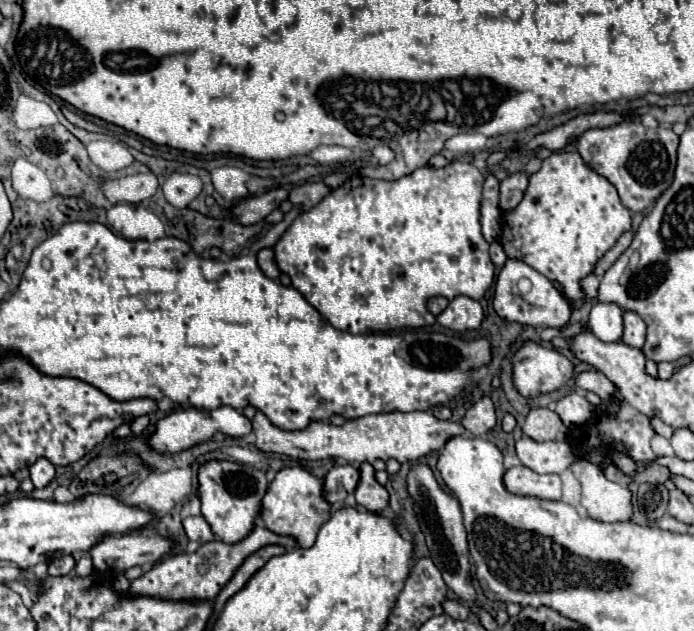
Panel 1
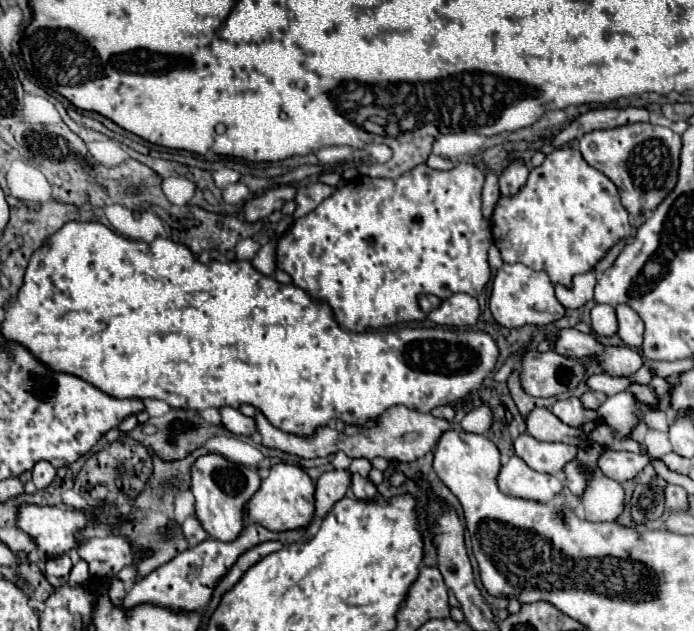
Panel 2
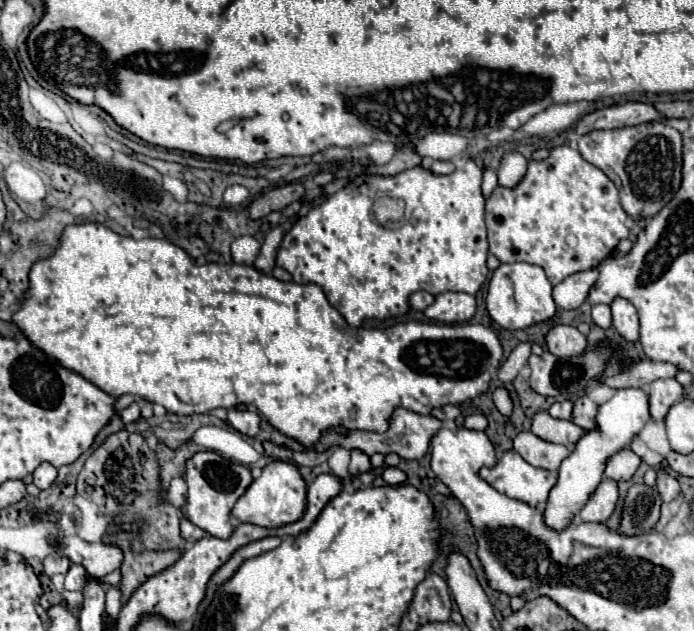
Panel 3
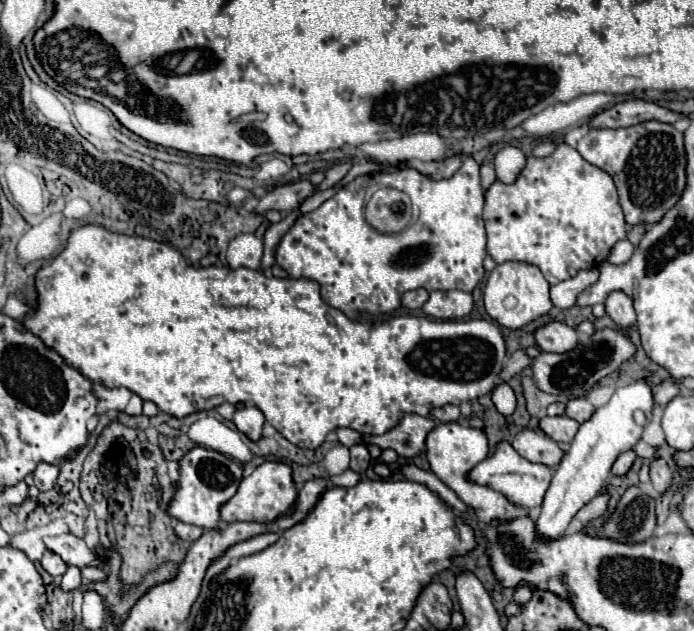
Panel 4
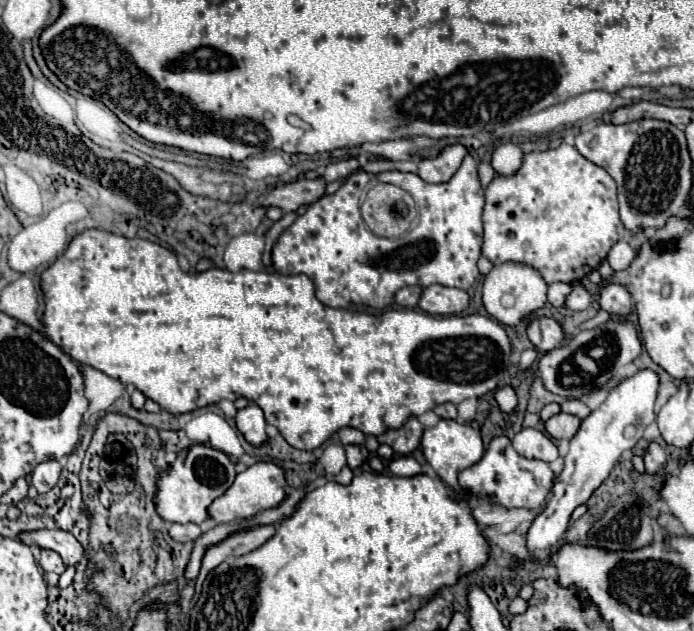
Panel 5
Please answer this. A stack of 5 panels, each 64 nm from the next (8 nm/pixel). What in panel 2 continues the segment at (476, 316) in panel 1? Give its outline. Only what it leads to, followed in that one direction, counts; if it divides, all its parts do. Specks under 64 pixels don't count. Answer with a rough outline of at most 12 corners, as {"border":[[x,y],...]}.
{"border":[[452,294],[428,314],[448,328],[474,326],[480,306],[474,296]]}

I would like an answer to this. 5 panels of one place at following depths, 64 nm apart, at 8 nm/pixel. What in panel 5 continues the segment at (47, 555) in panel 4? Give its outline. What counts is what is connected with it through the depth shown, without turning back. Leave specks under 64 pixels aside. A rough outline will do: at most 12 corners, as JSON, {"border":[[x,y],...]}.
{"border":[[42,550],[44,572],[62,574],[66,564],[52,550]]}

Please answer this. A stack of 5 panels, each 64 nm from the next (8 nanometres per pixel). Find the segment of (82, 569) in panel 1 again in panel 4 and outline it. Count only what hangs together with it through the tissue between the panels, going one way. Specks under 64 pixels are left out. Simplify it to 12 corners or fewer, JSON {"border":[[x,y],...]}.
{"border":[[70,566],[62,578],[62,590],[82,586],[80,568]]}

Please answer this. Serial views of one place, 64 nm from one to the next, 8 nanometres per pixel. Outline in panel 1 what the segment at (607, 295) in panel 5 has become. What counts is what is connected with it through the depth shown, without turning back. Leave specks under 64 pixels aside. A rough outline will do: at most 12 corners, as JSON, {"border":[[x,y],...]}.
{"border":[[624,312],[622,342],[642,348],[646,324],[634,312]]}

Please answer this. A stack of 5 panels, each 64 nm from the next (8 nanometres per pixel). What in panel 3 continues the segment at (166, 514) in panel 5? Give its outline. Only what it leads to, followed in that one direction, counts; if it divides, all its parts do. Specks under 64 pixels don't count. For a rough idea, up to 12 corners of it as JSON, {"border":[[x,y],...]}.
{"border":[[216,452],[186,462],[186,518],[232,536],[232,508],[254,480]]}

